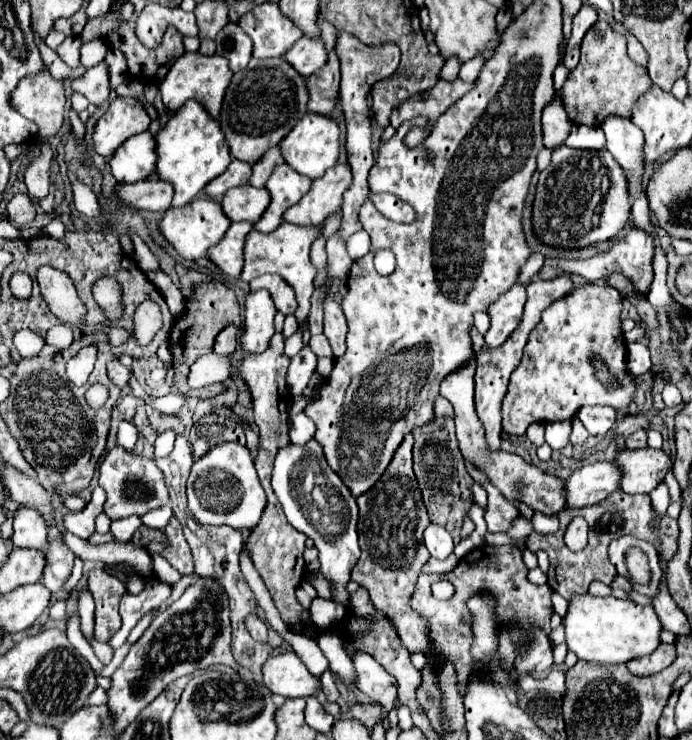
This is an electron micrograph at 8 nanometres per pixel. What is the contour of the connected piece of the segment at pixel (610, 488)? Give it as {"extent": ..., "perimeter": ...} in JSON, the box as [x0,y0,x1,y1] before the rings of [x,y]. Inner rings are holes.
{"extent":[566,462,622,506],"perimeter":[[[614,462],[586,464],[566,480],[566,506],[592,506],[618,492],[622,472]]]}

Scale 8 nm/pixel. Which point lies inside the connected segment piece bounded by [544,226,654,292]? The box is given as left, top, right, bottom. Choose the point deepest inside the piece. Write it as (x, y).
(631, 255)

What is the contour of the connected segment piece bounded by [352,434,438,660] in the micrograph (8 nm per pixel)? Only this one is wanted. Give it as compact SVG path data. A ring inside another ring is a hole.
M408 434L390 466L382 474L382 478L362 496L356 498L360 508L358 520L358 536L362 556L352 570L352 580L364 586L370 592L376 608L384 610L386 616L394 622L398 636L402 642L416 654L424 654L428 660L434 660L434 642L428 634L428 624L424 616L420 616L412 606L410 598L416 588L416 580L422 572L422 566L428 562L428 550L424 548L422 532L430 524L426 508L422 504L422 496L418 490L416 476L412 472L412 446L414 436Z

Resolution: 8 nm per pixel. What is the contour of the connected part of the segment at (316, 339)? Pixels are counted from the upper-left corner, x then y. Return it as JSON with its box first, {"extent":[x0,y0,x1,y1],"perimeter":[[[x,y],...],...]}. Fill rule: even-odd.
{"extent":[310,334,334,358],"perimeter":[[[320,334],[320,336],[312,336],[312,338],[310,338],[310,346],[312,346],[312,350],[314,350],[316,356],[334,358],[332,348],[330,348],[330,344],[328,344],[328,338],[326,338],[324,334]]]}

